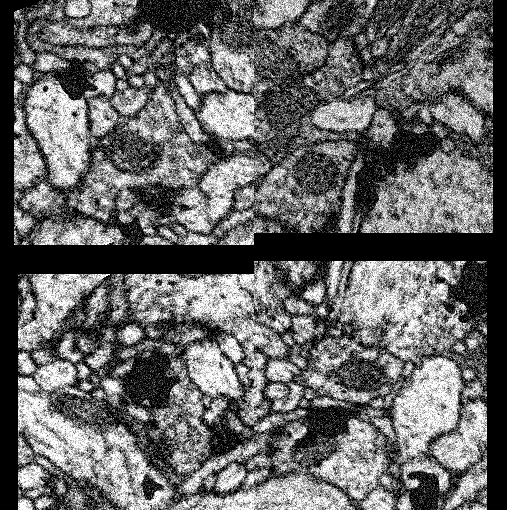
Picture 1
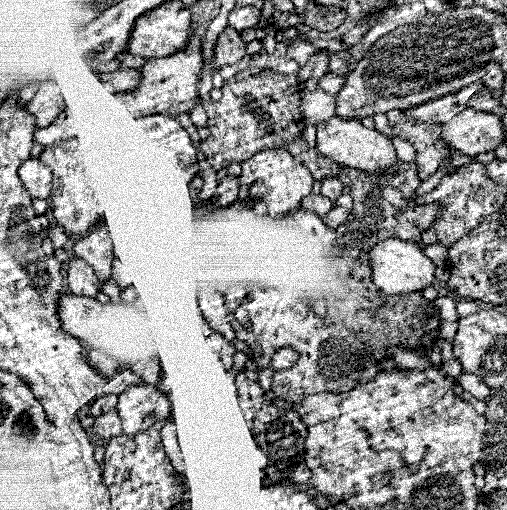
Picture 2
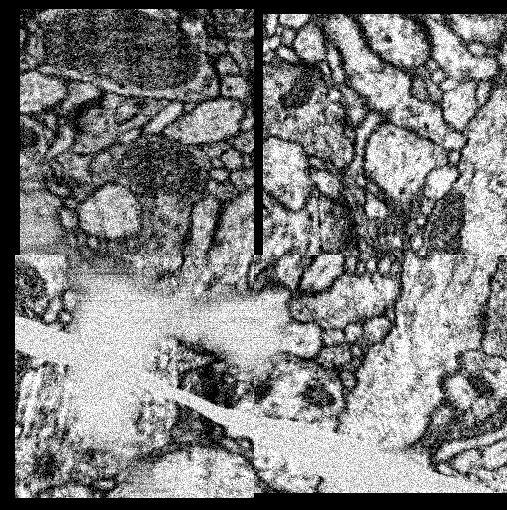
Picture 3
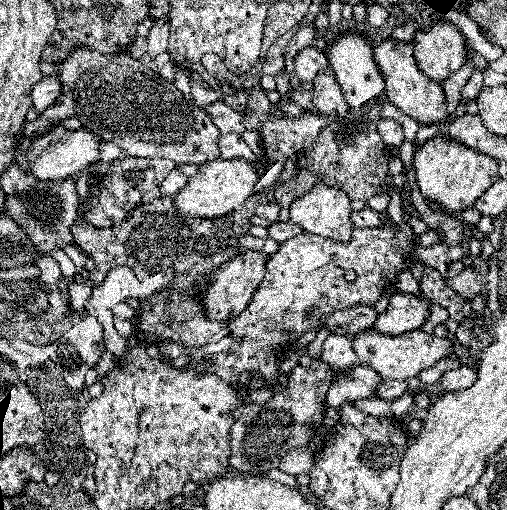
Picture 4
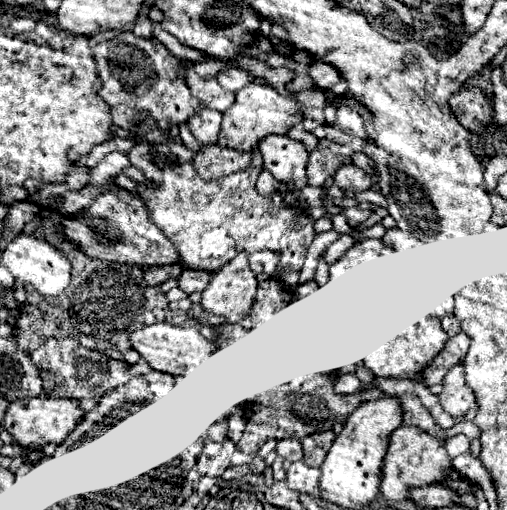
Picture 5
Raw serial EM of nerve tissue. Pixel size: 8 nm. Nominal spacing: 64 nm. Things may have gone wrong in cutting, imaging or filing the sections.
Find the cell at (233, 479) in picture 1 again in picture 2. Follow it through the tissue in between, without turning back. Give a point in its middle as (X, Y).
(101, 362)

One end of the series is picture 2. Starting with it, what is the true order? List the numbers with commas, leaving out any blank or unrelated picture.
2, 3, 4, 5, 1

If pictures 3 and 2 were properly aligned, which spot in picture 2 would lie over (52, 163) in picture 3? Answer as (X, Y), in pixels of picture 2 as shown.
(446, 214)

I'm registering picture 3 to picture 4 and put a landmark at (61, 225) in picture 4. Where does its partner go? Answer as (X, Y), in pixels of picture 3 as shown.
(37, 153)

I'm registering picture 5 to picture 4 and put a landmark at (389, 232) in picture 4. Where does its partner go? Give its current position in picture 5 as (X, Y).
(287, 236)

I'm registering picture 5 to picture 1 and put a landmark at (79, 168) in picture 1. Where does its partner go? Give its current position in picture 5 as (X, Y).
(366, 419)

